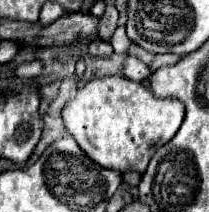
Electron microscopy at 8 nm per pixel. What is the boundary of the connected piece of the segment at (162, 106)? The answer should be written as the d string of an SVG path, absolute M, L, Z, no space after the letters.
M102 76L86 82L62 112L66 130L78 146L104 168L118 172L144 172L150 158L178 132L184 104L176 98L156 98L144 84L124 76Z

